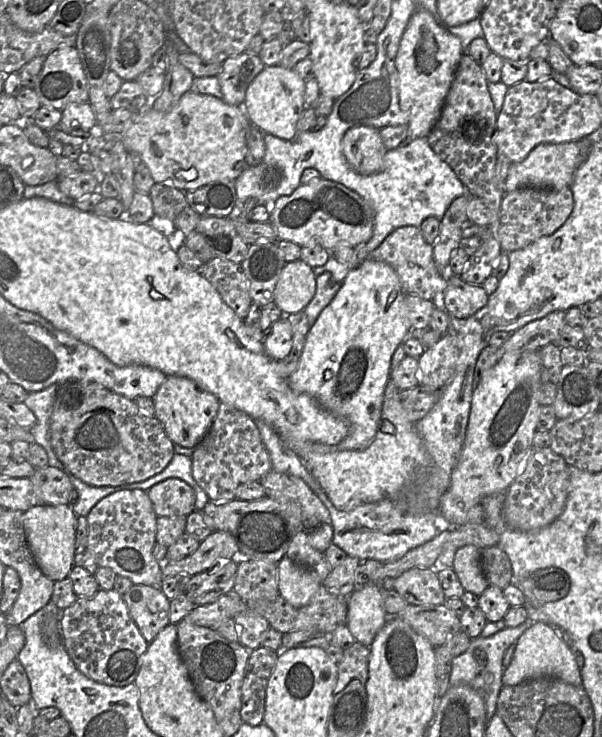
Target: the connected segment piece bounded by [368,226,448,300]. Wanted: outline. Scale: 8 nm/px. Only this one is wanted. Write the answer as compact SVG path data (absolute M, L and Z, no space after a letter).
M403 226L390 233L368 257L389 264L397 273L405 294L426 300L438 300L446 287L448 276L437 269L434 261L434 247L425 241L419 227Z

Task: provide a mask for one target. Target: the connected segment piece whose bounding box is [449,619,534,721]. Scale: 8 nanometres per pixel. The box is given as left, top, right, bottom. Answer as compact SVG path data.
M526 620L517 627L506 627L490 637L477 637L472 639L468 649L452 662L452 671L450 675L450 686L467 685L475 689L484 700L486 708L486 718L490 718L497 713L497 700L499 694L504 687L502 684L502 676L504 668L502 665L503 657L509 646L516 644L519 637L533 624L531 620Z

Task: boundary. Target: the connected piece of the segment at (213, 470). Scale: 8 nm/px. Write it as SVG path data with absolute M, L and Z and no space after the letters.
M226 403L220 404L210 430L194 448L191 460L193 478L214 502L236 499L239 485L260 481L273 469L256 421L247 413Z

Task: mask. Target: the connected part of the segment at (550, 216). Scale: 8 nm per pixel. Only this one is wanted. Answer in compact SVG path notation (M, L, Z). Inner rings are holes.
M522 187L504 195L500 209L498 239L503 253L522 249L539 238L558 230L569 218L574 207L570 187L551 189L544 187Z

